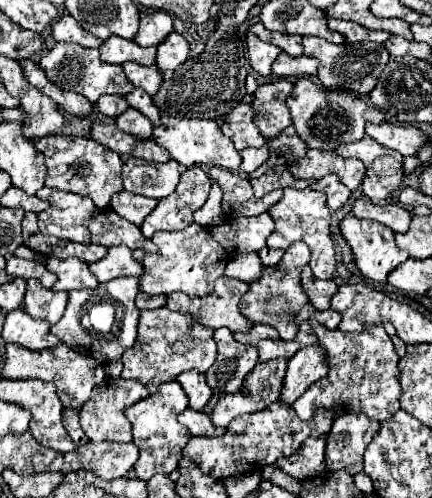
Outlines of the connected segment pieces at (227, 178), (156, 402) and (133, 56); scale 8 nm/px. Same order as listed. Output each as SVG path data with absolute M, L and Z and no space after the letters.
M211 168L209 178L215 180L223 190L221 206L227 216L229 214L231 216L263 214L269 210L269 206L279 202L279 198L283 196L283 190L273 190L263 198L255 198L253 188L247 178L241 178L239 174L233 174L233 172L227 172L221 168Z
M171 380L159 386L159 390L135 404L131 404L125 410L127 420L133 424L131 432L133 432L133 444L139 448L139 458L133 466L135 476L139 480L149 480L155 474L171 474L177 464L179 464L179 456L183 456L183 448L189 442L191 436L187 436L187 428L183 428L177 422L179 412L183 412L187 408L187 396L181 388L179 382Z
M111 36L103 42L99 52L101 52L101 60L107 64L123 64L123 62L131 60L131 62L137 62L143 66L151 66L151 64L155 64L157 48L155 46L141 48L133 40L123 40L121 36Z

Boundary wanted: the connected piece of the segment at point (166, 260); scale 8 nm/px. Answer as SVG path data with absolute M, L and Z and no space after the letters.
M189 224L179 232L157 232L151 242L159 248L157 254L133 250L133 256L145 268L145 274L141 276L141 290L145 294L185 292L187 296L207 296L207 292L213 288L213 282L223 276L223 268L229 262L227 252L215 244L207 228L199 224Z

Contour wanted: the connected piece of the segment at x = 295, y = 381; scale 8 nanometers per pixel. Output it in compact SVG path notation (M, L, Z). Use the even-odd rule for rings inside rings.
M319 344L305 346L297 350L297 354L287 364L285 388L281 392L281 400L293 404L313 382L327 374L327 358L325 350Z

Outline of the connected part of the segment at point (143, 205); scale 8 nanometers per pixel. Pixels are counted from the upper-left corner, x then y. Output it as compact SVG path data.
M123 190L111 198L111 206L125 220L133 222L135 226L141 226L143 220L155 210L157 200L151 200L147 196L137 196L137 194Z

